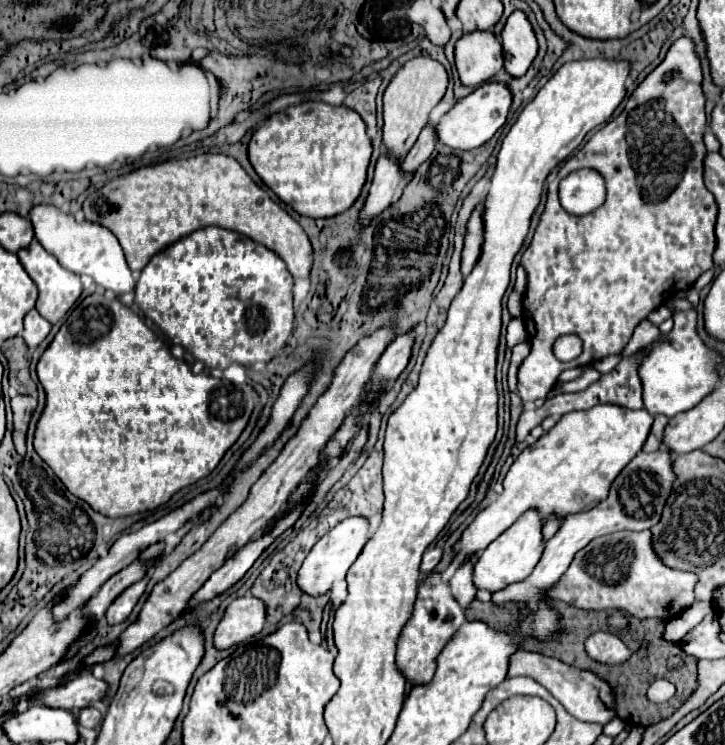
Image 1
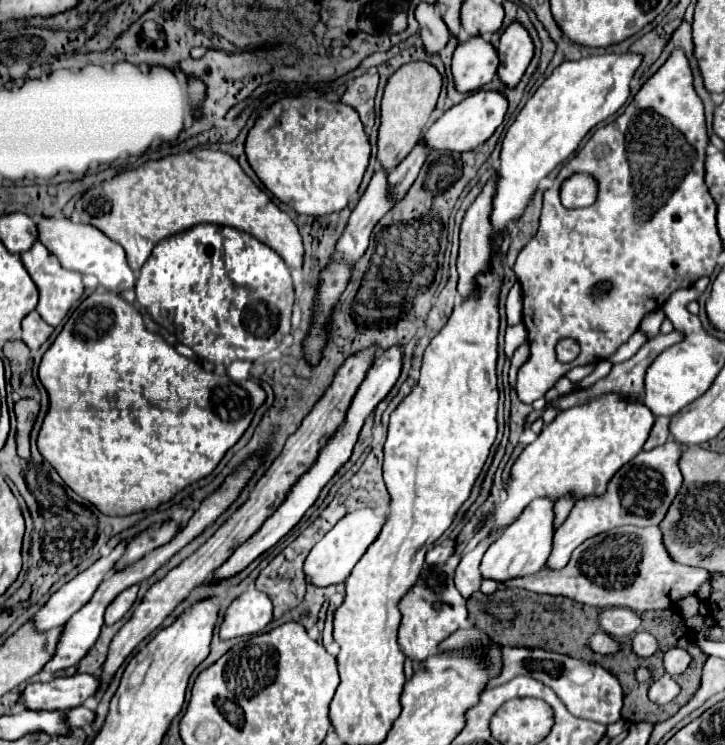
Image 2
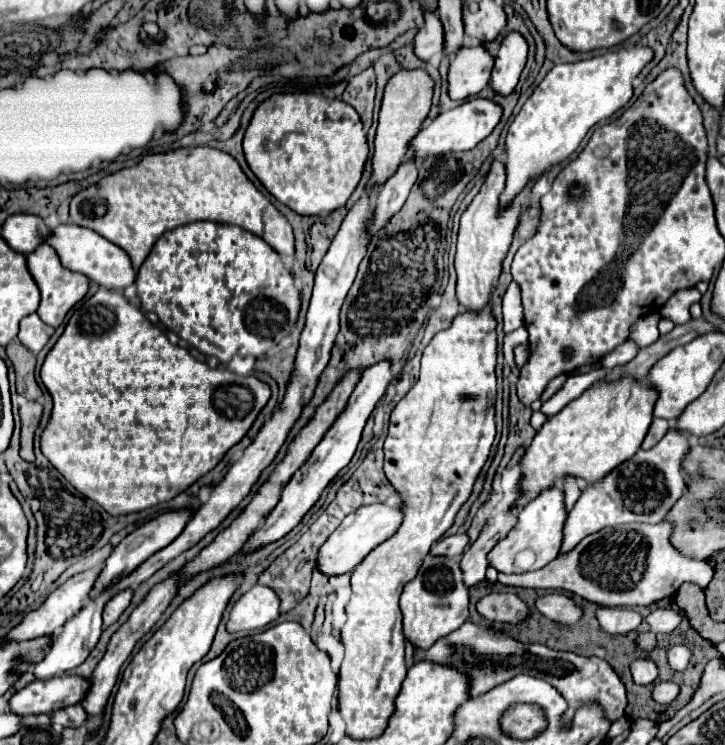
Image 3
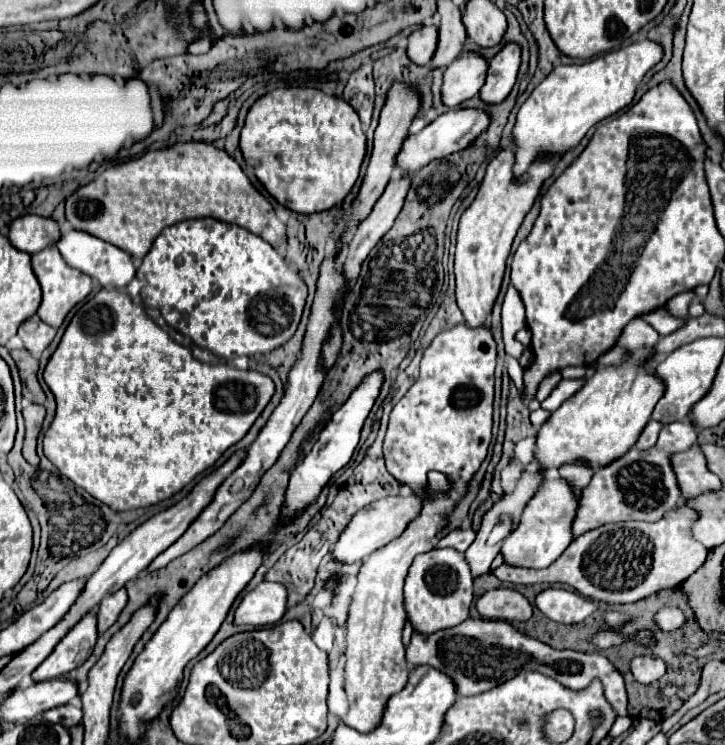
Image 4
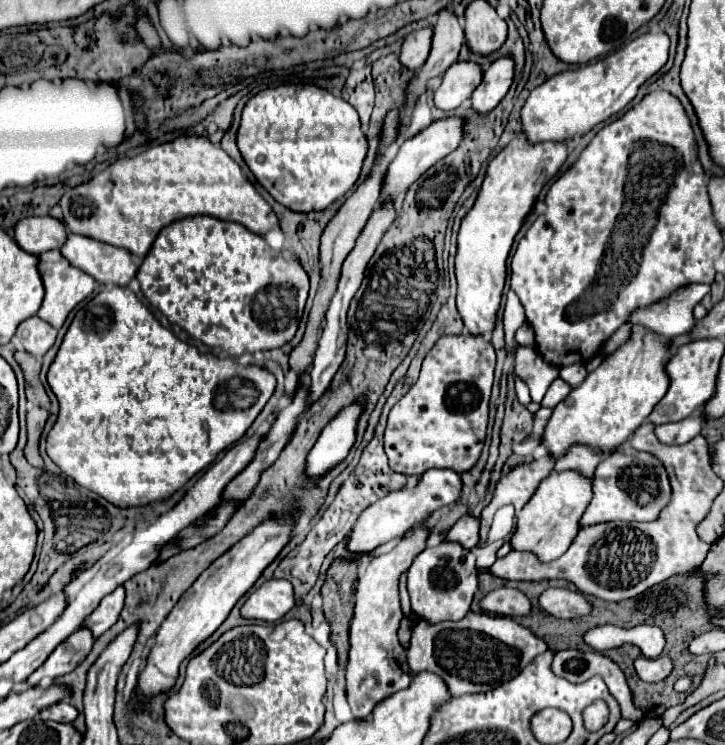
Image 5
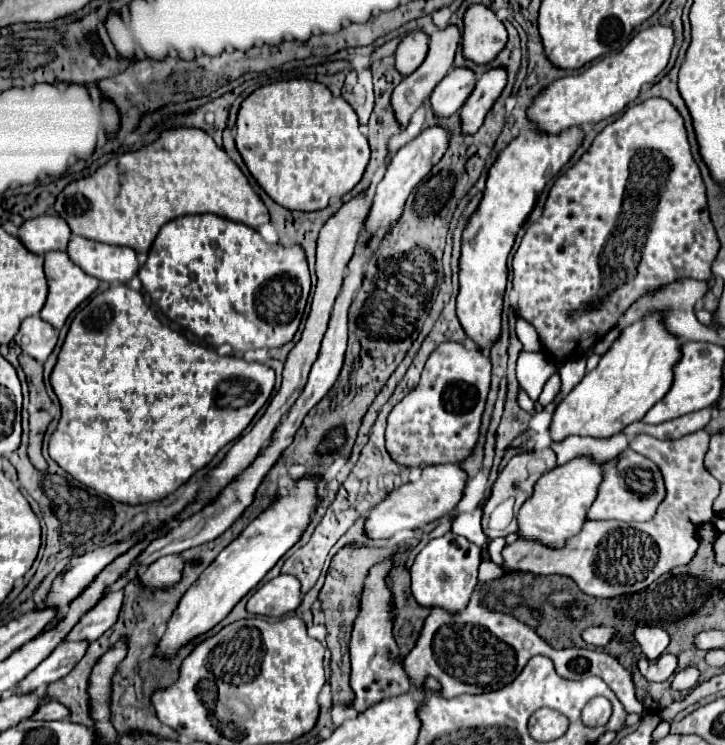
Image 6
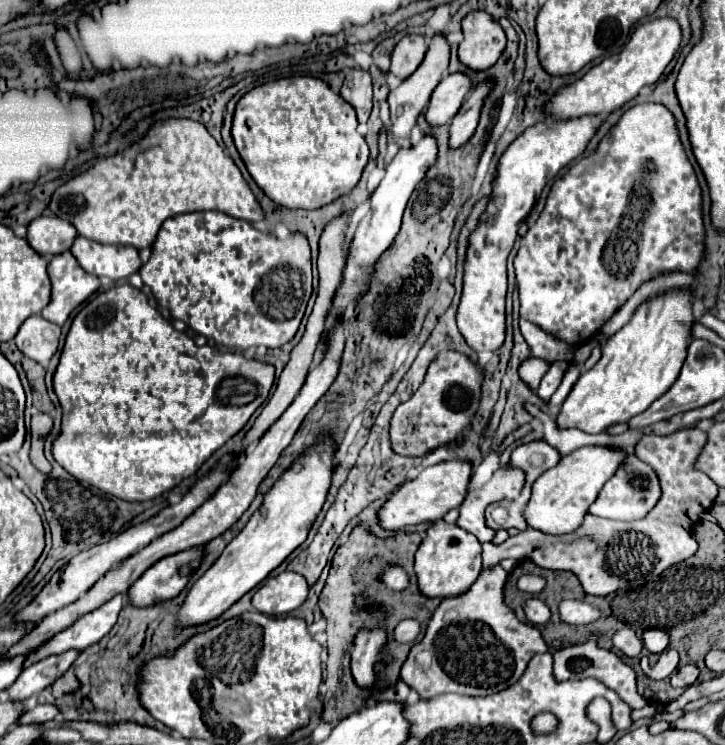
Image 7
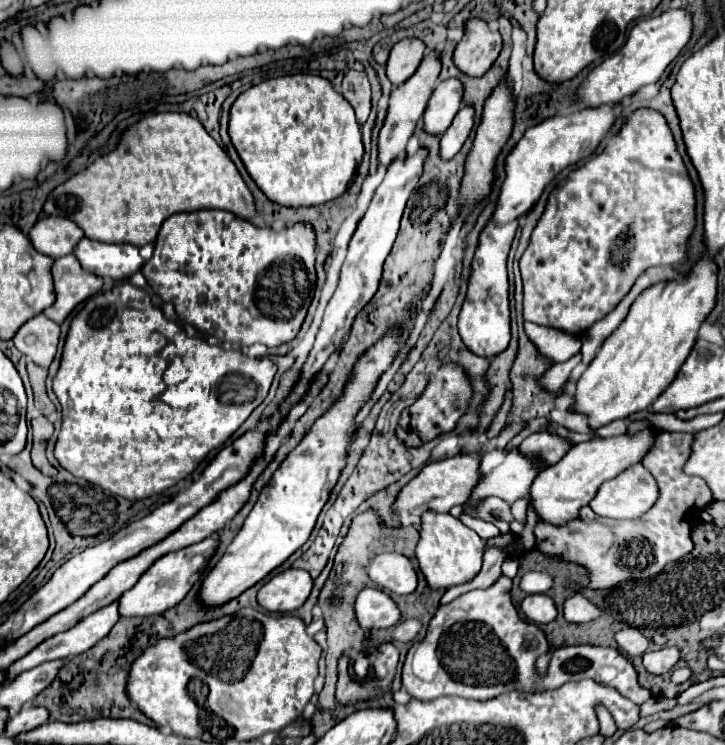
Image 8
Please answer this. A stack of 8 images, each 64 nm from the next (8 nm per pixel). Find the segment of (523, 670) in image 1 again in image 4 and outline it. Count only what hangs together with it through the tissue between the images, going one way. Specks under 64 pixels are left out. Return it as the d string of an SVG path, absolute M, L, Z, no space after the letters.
M468 616L462 624L438 630L430 636L424 636L422 632L414 632L406 648L406 660L412 668L428 664L444 672L446 676L450 676L458 696L476 696L486 690L492 690L494 686L516 676L518 670L522 668L544 672L546 676L560 680L564 686L572 690L586 688L590 680L598 676L604 684L604 694L608 702L612 702L618 716L630 716L624 678L606 656L598 652L584 654L576 650L554 650L546 646L544 642L516 630L506 620L482 620L482 618Z

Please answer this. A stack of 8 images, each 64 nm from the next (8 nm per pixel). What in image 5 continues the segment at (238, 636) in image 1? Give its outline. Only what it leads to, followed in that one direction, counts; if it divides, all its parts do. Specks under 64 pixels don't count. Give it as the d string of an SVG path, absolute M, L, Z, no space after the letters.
M272 578L248 596L240 614L248 620L276 622L286 612L290 612L294 604L294 586L288 580Z

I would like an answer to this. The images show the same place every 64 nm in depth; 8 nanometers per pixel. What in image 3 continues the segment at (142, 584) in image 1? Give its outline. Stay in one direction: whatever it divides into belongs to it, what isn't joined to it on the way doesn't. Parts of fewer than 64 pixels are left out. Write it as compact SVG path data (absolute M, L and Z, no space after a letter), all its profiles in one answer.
M126 588L126 590L122 590L122 592L114 594L114 596L106 602L104 612L102 612L104 628L108 628L110 624L114 624L114 622L120 618L120 614L128 608L130 600L132 600L132 590L130 590L130 588Z

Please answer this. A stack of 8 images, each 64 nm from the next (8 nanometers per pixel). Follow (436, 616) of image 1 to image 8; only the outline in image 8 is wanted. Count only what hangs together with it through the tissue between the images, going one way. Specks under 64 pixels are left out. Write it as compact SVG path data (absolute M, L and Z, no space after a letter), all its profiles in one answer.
M424 512L420 518L420 542L416 546L416 560L424 572L430 588L452 588L456 584L472 580L482 566L484 540L468 526L450 514Z

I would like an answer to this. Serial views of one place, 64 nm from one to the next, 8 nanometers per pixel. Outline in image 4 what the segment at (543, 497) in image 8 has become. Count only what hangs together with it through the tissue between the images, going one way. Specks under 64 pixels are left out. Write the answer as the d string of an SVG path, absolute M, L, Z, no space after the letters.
M564 478L544 480L532 500L526 504L522 518L514 532L504 540L502 554L504 562L524 564L528 568L544 568L550 566L572 542L572 522L580 508L580 496L574 492L572 484Z

